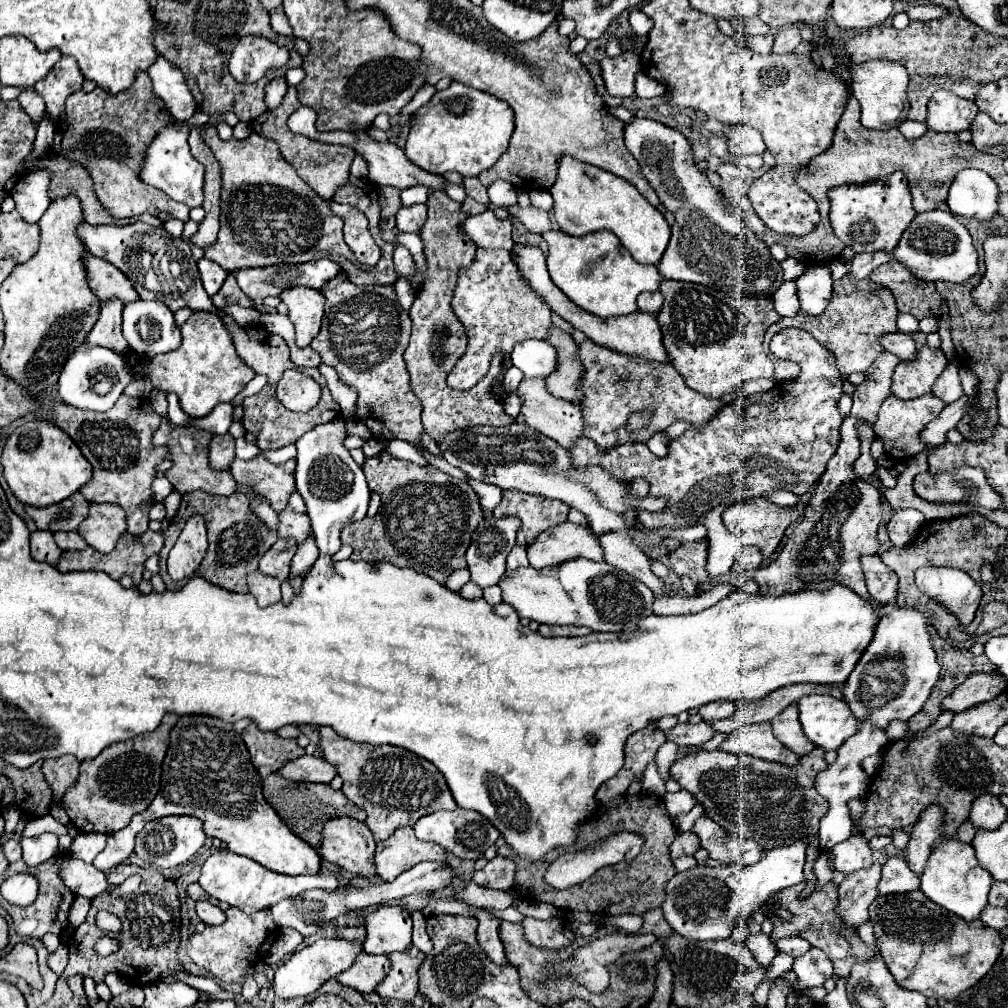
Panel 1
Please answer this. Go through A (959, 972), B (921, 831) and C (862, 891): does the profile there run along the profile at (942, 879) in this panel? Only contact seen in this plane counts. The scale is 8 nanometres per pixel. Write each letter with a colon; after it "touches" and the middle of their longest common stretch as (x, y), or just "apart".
A: touches (947, 908)
B: touches (929, 855)
C: apart

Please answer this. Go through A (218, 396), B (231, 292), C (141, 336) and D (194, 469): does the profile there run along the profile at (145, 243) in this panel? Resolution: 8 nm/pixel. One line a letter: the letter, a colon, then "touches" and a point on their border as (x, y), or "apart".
A: touches (207, 311)
B: touches (215, 304)
C: touches (160, 302)
D: apart

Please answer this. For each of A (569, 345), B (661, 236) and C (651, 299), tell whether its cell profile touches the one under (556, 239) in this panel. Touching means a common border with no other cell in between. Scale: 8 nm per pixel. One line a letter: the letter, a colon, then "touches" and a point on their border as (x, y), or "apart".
A: apart
B: touches (615, 235)
C: touches (642, 293)

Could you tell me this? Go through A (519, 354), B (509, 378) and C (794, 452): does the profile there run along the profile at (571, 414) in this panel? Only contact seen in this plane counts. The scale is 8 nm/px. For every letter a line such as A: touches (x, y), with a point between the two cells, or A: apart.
A: touches (535, 378)
B: touches (519, 384)
C: touches (574, 441)

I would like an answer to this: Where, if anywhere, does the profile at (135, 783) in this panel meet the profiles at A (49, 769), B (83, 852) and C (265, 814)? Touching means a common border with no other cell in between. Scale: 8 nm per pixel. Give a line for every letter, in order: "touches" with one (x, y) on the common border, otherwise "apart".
A: touches (73, 784)
B: touches (94, 832)
C: touches (163, 759)

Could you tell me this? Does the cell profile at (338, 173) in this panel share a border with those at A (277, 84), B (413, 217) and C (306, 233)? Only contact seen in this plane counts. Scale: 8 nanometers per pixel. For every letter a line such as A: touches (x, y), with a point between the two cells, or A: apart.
A: touches (281, 101)
B: apart
C: touches (291, 165)

